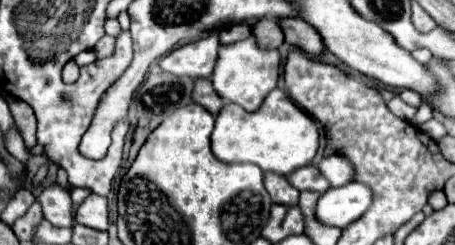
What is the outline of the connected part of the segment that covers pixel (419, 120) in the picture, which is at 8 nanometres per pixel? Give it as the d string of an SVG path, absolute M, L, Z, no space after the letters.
M422 104L420 108L418 108L418 112L416 112L416 116L410 120L414 126L422 126L424 122L428 122L428 120L432 120L434 118L434 112L426 106L426 104Z

